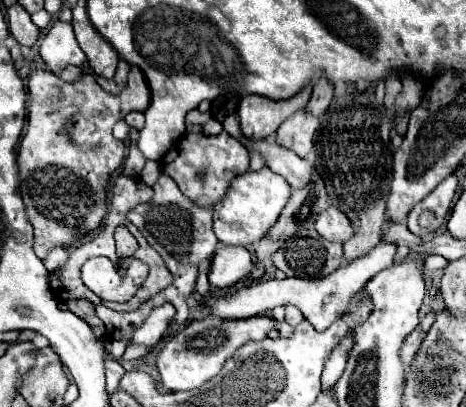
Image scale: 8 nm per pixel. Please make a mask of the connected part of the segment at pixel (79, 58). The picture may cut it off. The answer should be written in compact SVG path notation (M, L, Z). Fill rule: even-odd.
M55 21L47 35L41 39L41 59L45 61L47 69L59 75L67 65L83 65L85 53L77 45L73 35L71 23Z

